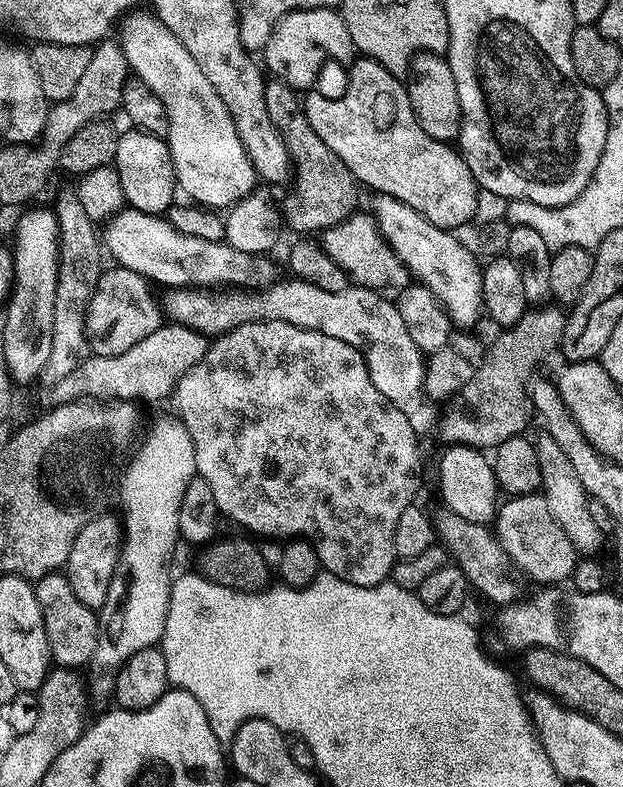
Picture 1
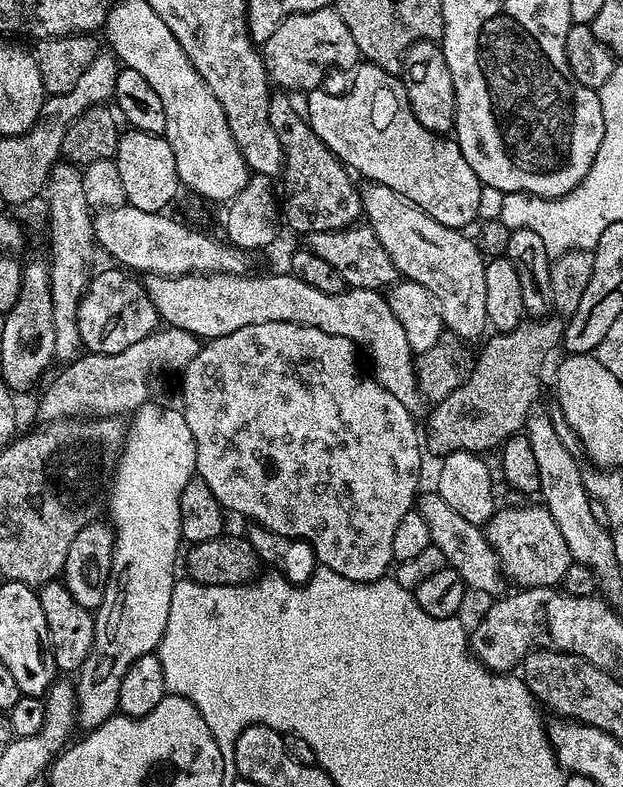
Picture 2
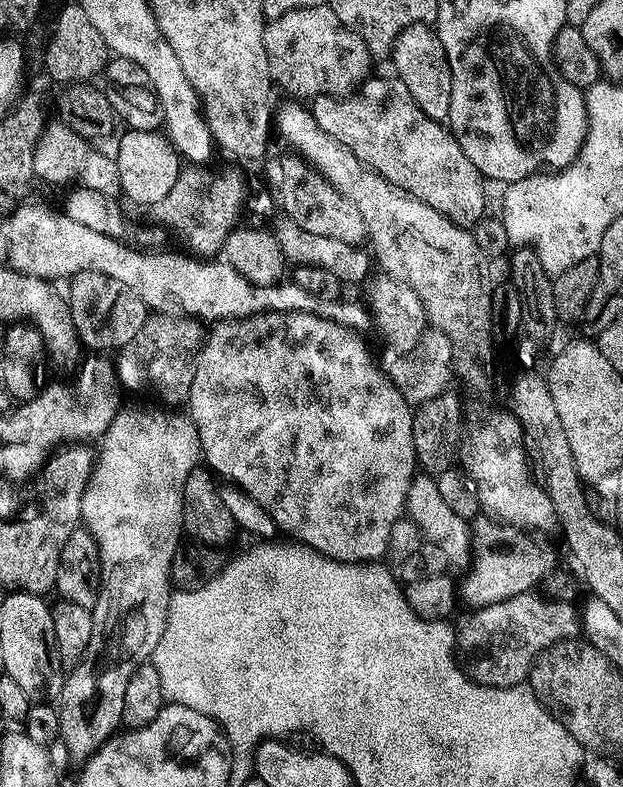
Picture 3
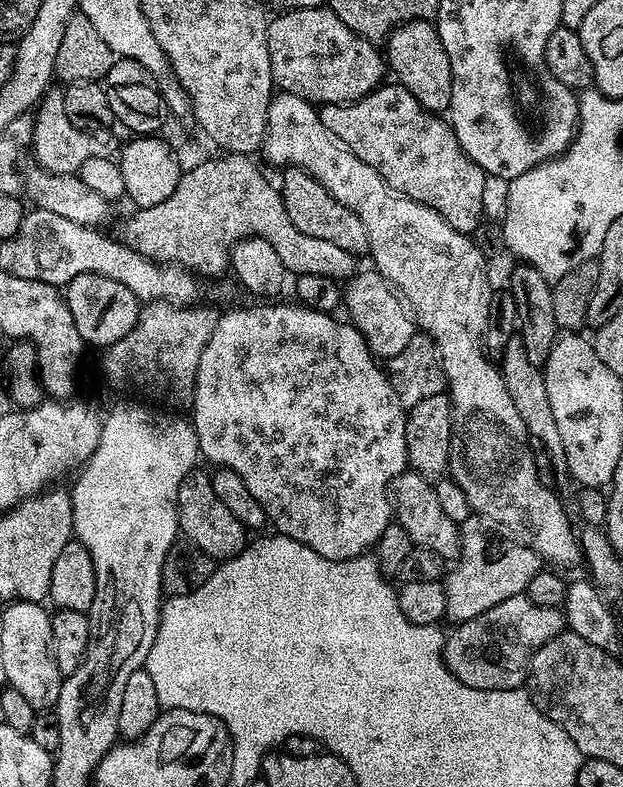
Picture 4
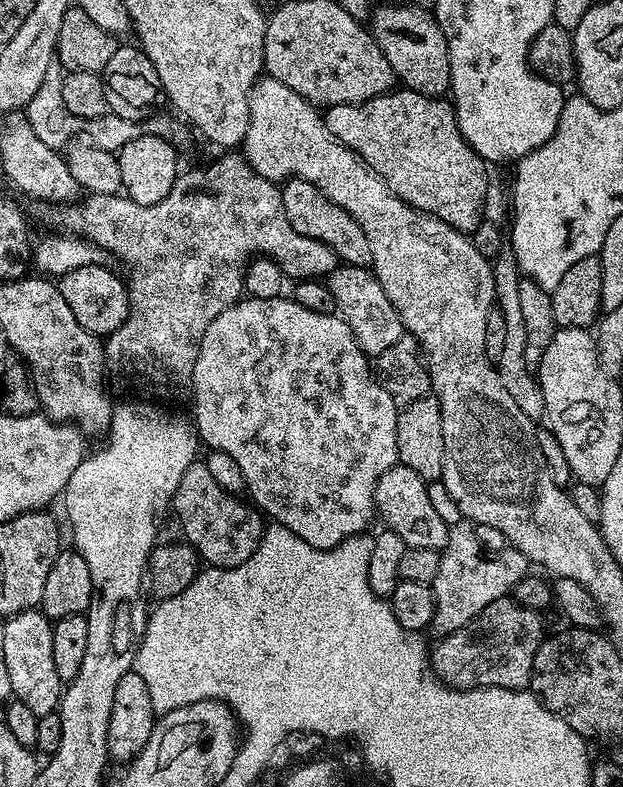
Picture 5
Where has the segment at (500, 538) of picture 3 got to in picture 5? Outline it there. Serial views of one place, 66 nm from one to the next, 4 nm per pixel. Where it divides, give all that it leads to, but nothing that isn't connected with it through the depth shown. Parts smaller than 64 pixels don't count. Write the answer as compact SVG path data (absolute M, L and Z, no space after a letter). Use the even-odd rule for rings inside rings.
M462 519L451 525L446 546L440 552L438 574L430 586L435 604L430 628L437 632L437 637L443 638L454 634L454 630L462 630L462 626L478 618L490 602L498 602L509 595L518 586L519 580L529 575L530 562L518 549L504 546L501 552L492 552L487 556L480 549L475 531L477 529L470 520Z

